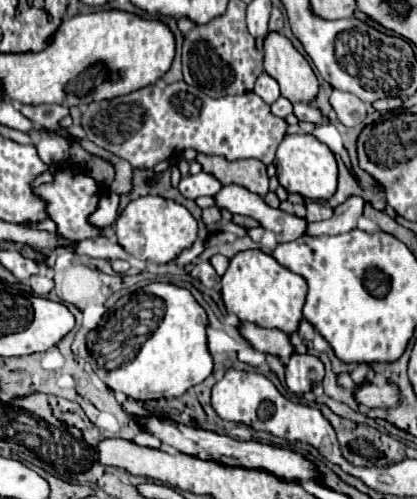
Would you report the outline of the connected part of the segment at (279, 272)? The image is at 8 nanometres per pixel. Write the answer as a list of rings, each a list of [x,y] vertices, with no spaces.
[[[258,249],[238,253],[230,259],[220,285],[226,311],[238,315],[240,321],[250,321],[266,329],[280,329],[288,335],[298,331],[306,299],[306,281],[300,275],[282,267],[272,255],[266,255]]]

